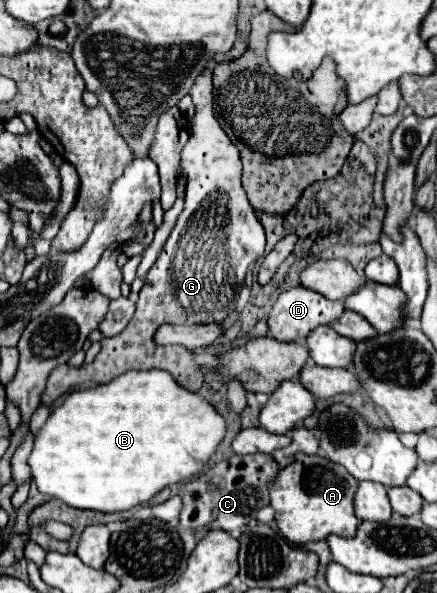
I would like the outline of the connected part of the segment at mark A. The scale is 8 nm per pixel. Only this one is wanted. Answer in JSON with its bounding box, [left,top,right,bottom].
[269,456,357,544]

